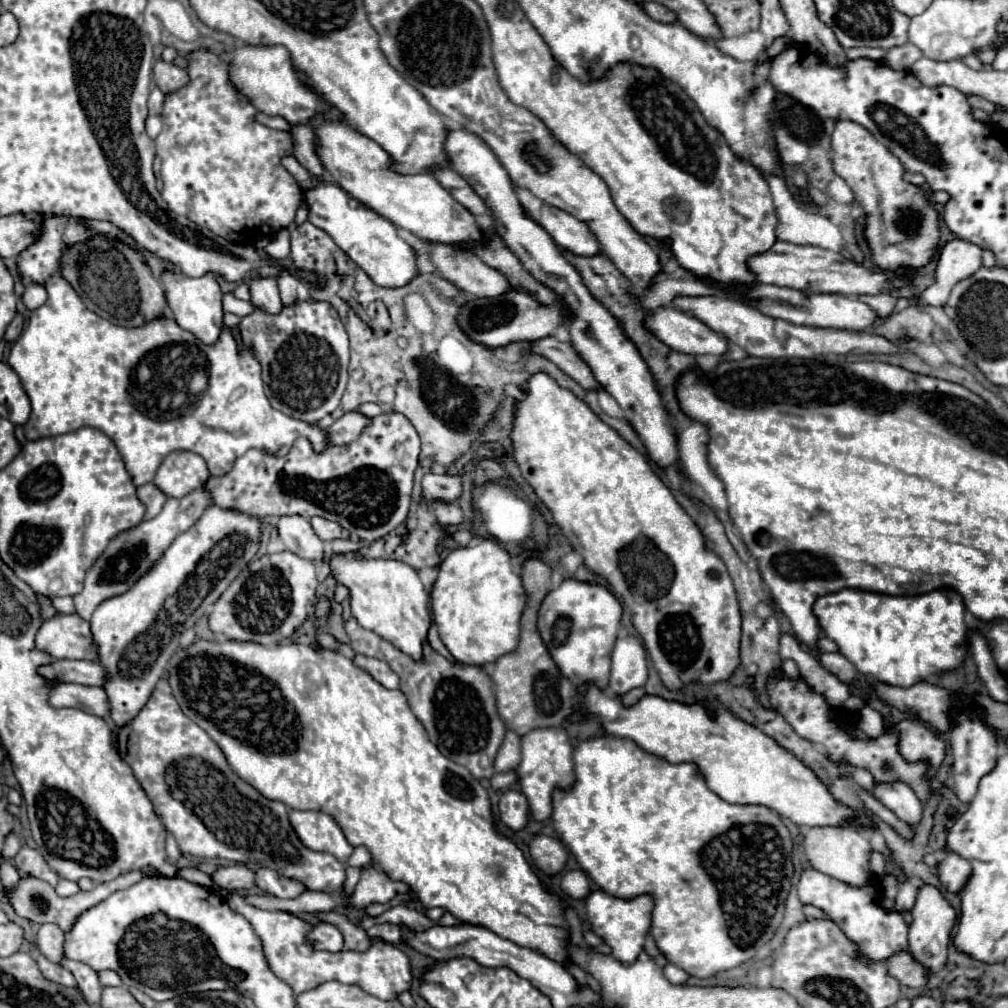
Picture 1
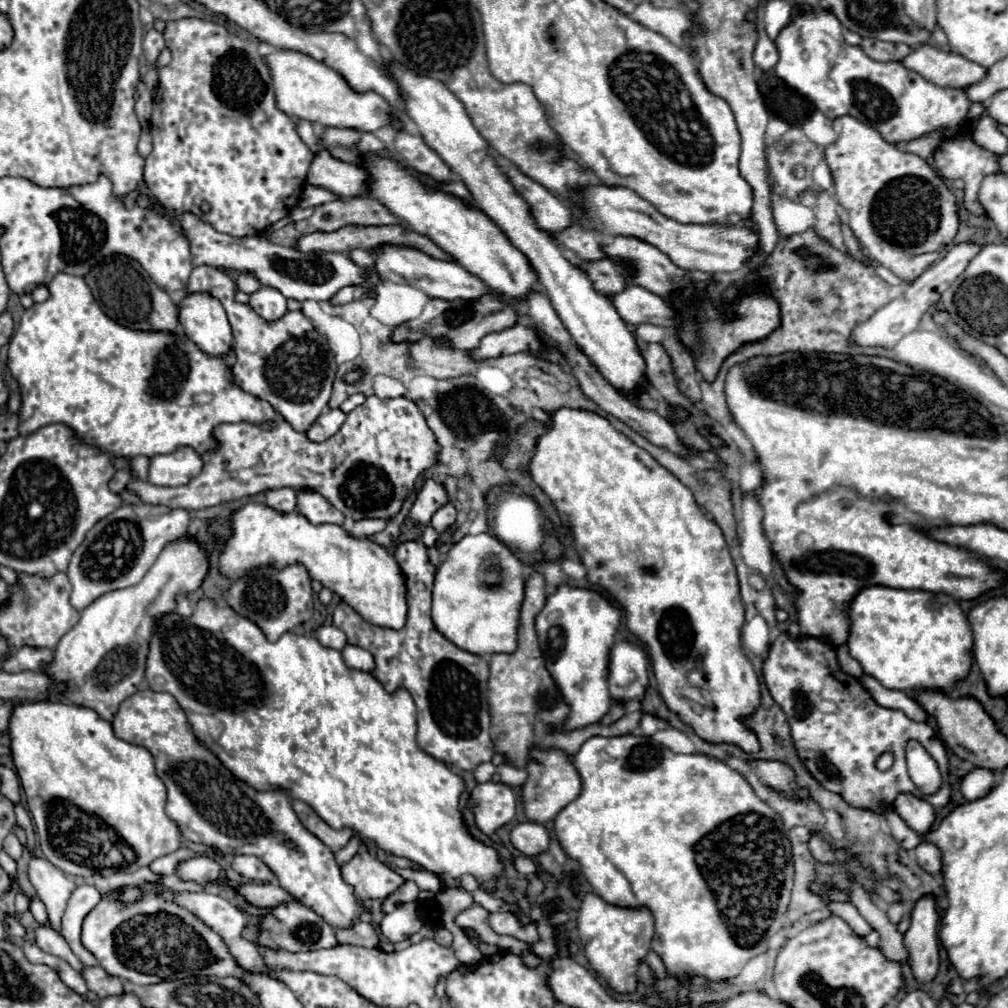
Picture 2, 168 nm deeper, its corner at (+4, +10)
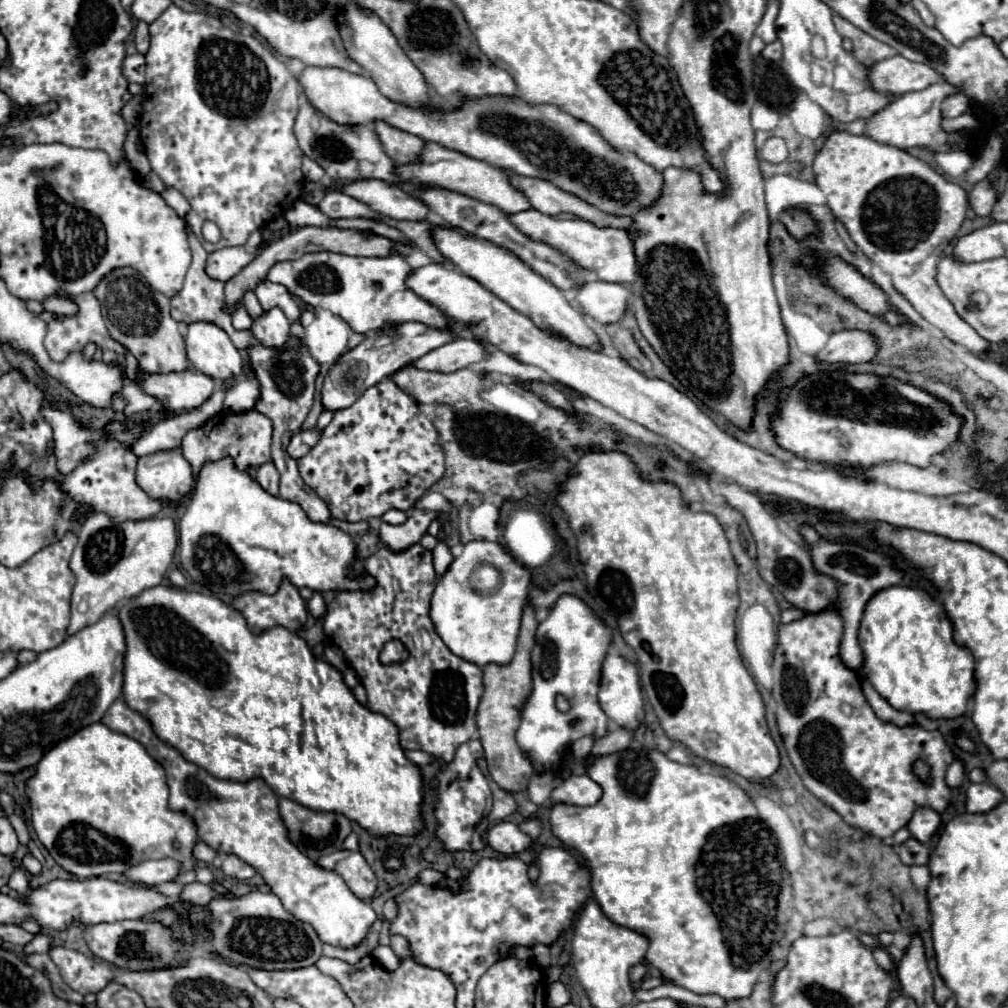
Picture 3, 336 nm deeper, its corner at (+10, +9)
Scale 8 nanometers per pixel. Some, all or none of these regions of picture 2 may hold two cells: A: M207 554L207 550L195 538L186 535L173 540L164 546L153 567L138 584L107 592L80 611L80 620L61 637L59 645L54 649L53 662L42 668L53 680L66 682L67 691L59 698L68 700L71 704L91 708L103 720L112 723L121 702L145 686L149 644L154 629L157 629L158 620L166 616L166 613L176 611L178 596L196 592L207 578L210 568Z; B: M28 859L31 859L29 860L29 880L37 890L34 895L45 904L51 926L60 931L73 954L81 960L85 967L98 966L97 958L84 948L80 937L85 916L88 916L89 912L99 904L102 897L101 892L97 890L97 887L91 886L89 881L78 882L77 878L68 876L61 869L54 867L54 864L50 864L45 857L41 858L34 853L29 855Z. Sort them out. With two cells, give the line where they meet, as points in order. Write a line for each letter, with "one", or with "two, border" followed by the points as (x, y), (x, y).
A: one
B: two, border (77, 881), (65, 903), (60, 918), (60, 930)

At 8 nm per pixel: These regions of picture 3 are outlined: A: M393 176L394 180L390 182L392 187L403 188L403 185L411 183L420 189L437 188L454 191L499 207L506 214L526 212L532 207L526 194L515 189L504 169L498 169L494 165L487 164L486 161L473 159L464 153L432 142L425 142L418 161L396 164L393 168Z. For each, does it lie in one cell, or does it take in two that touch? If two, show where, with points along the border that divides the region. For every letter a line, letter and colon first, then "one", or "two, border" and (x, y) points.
A: one

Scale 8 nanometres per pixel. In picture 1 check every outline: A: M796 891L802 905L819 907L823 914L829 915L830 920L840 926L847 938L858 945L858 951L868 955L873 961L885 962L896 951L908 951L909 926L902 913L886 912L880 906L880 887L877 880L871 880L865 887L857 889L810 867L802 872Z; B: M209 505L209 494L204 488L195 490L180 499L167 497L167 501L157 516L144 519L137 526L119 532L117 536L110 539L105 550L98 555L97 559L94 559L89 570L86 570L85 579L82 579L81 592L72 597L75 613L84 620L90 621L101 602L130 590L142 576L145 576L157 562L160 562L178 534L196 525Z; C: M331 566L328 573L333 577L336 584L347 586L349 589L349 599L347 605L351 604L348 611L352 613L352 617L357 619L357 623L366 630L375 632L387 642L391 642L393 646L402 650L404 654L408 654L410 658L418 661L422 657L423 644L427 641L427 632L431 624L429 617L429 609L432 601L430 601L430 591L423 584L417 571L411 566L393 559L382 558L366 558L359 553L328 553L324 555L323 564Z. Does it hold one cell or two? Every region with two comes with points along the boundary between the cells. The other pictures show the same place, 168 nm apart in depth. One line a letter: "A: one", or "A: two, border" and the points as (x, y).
A: one
B: one
C: one

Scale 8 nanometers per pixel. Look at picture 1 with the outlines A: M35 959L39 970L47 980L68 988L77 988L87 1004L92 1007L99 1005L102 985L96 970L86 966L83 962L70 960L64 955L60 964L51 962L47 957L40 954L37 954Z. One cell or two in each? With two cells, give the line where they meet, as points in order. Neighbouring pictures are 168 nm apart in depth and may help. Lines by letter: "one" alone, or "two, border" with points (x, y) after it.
A: two, border (59, 964), (70, 973), (77, 987)

